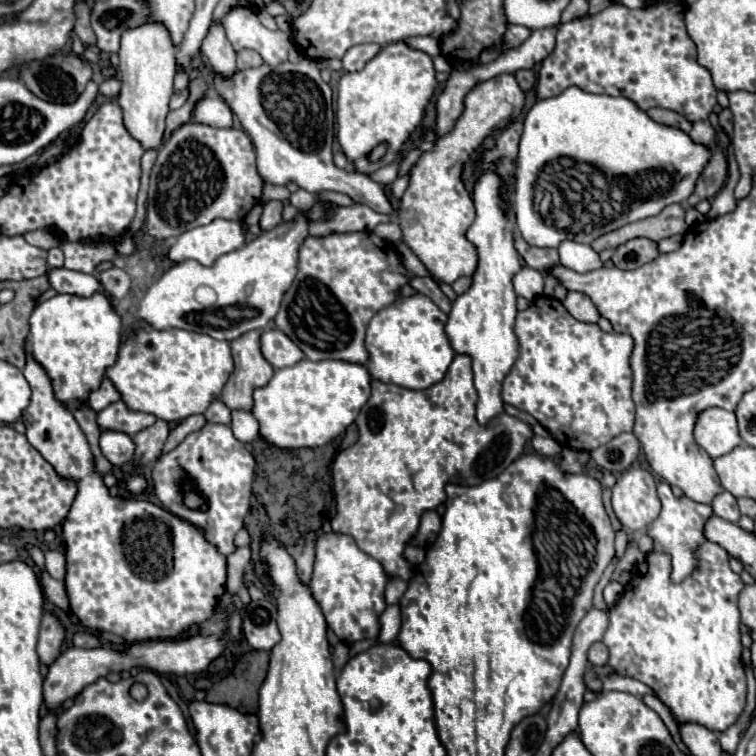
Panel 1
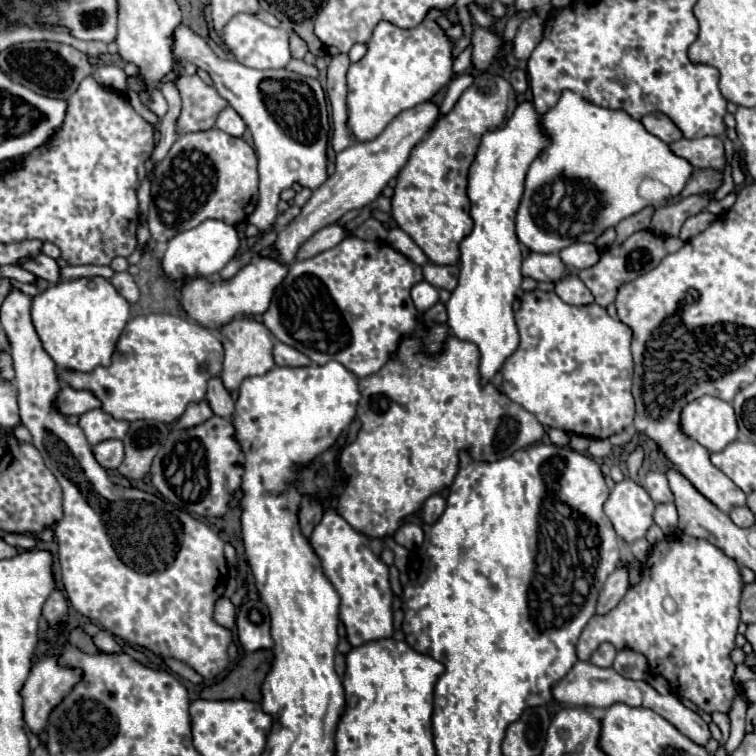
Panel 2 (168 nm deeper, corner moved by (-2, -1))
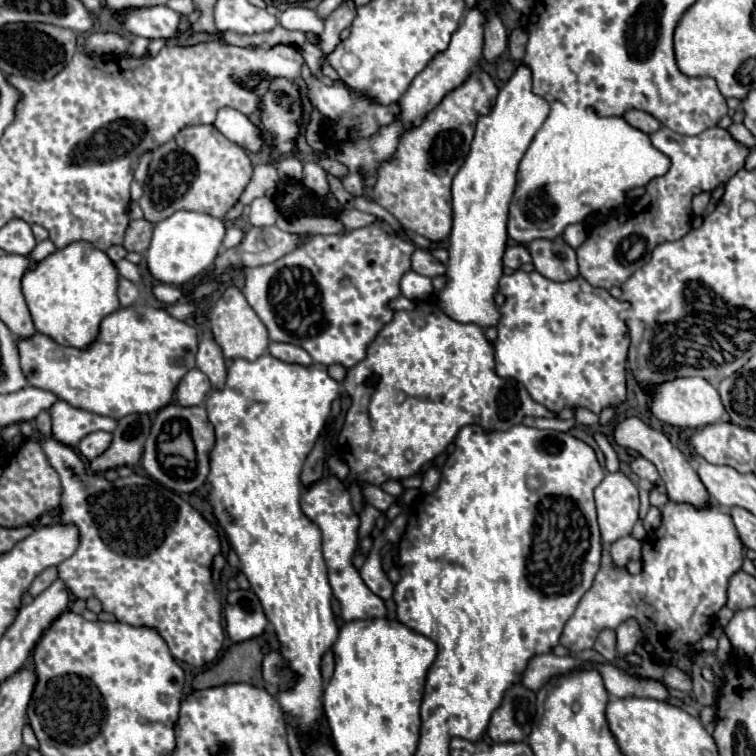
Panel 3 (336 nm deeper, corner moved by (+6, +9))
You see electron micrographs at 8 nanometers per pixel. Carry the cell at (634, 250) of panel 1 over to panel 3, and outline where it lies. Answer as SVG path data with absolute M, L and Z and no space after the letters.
M716 126L710 128L698 136L682 136L672 132L670 128L660 128L660 132L650 134L650 144L660 150L662 154L666 154L670 158L670 168L664 176L658 176L656 180L650 180L646 184L646 198L650 200L650 204L654 208L646 208L630 218L626 218L624 222L614 222L614 218L610 222L604 222L600 226L596 226L588 240L576 248L578 254L578 266L582 266L580 274L598 288L612 288L612 286L622 286L640 266L644 266L650 260L652 250L662 244L662 242L674 242L680 240L682 236L686 236L692 228L692 198L700 192L712 192L716 186L728 182L738 170L744 168L744 160L750 154L750 148L746 148L744 144L736 142L728 130Z

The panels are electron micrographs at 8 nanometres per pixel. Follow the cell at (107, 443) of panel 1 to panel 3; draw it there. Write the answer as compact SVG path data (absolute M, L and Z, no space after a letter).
M92 432L88 434L86 438L80 440L78 444L78 452L86 458L86 460L92 460L96 456L100 456L112 442L112 434L108 432Z

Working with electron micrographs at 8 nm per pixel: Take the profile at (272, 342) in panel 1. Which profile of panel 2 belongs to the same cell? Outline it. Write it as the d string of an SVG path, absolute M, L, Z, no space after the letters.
M274 342L274 362L276 366L310 366L312 360L298 352L296 348L284 344L284 342Z

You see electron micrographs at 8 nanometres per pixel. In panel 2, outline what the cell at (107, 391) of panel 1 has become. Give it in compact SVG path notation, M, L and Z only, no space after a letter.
M66 382L62 384L60 396L56 400L56 408L64 416L74 416L74 414L80 416L80 414L94 410L94 408L100 408L100 406L102 406L102 402L90 390L74 390Z

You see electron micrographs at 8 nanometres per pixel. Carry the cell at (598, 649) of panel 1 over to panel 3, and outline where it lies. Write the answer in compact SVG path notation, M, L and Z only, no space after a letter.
M602 630L600 636L596 638L596 644L594 644L594 650L604 656L606 660L614 660L618 654L616 654L616 632L614 630Z

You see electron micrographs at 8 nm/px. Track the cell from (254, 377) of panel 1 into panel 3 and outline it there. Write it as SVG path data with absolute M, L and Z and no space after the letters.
M228 286L222 296L218 298L218 302L212 306L210 312L210 330L216 338L216 342L220 344L222 352L226 358L246 358L246 360L256 360L258 356L262 356L268 350L268 332L262 324L262 320L256 316L256 312L252 310L252 306L244 300L244 294L238 286Z

